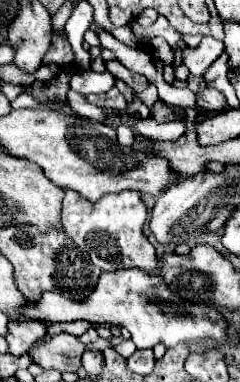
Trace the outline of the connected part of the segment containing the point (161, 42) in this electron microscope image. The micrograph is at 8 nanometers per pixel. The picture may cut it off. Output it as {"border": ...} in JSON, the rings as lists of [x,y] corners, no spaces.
{"border":[[[162,37],[153,38],[151,44],[154,48],[154,53],[165,63],[165,65],[171,65],[173,61],[173,47],[169,47],[169,43]]]}

